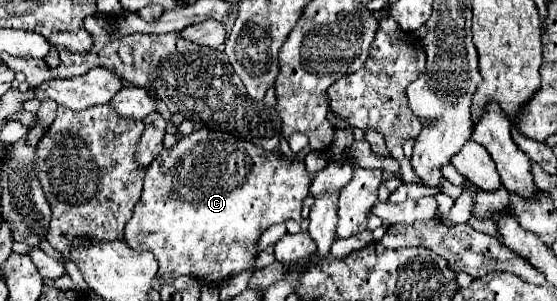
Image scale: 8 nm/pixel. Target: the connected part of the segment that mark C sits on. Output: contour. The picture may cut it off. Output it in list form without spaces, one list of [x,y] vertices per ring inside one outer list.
[[[202,127],[192,135],[178,139],[174,147],[162,149],[148,167],[142,199],[134,207],[132,219],[126,223],[124,239],[134,251],[154,253],[160,265],[158,273],[168,285],[180,275],[218,285],[228,279],[228,275],[232,277],[254,267],[258,257],[256,243],[270,225],[288,219],[302,223],[302,201],[310,195],[310,185],[312,173],[306,171],[302,159],[288,159],[234,135]]]

